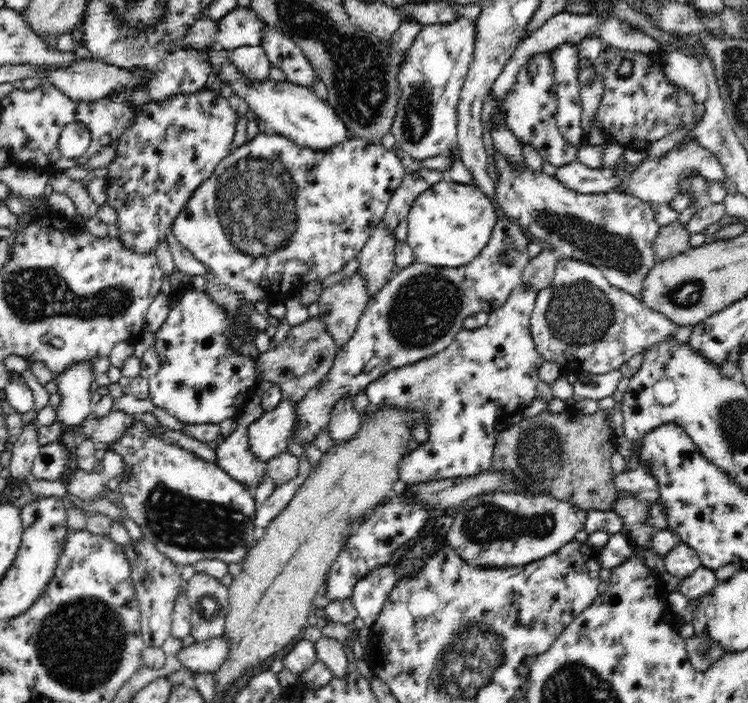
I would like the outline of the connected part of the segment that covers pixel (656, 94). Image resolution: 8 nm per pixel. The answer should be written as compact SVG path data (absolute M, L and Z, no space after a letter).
M606 46L604 56L610 62L606 62L608 70L604 72L604 94L602 94L600 108L596 110L596 114L593 116L593 126L606 132L608 139L626 148L647 150L653 142L664 138L666 134L670 134L674 130L678 130L680 126L692 128L692 126L698 124L698 118L694 113L695 101L684 88L676 86L676 84L672 84L667 80L661 66L661 54L654 58L650 54Z

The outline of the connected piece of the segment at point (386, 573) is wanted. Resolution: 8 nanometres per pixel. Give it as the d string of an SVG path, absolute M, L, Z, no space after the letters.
M384 564L356 584L350 599L365 626L371 627L378 620L384 602L398 582L394 567Z

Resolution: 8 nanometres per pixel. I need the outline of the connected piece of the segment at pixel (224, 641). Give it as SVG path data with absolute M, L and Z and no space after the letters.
M218 636L204 642L194 642L186 648L182 647L176 658L184 668L197 673L213 673L224 664L228 656L229 638Z

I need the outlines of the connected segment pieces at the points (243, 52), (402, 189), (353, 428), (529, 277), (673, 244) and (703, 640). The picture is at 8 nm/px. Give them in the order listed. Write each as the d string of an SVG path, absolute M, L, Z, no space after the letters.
M244 46L229 51L234 66L249 82L264 82L271 69L270 61L262 46Z
M411 173L406 174L396 188L392 198L390 199L387 211L383 216L383 224L389 232L394 229L404 218L407 218L412 203L424 192L429 189L428 182L421 180L419 177Z
M353 396L340 397L330 411L330 420L327 430L334 444L348 442L356 438L355 434L360 428L361 413L354 409Z
M544 249L536 257L531 258L521 274L521 284L532 290L544 290L550 286L555 275L559 258L554 251Z
M674 222L661 226L654 240L653 248L657 262L678 256L692 248L689 243L690 237L690 233L685 229L685 224Z
M705 632L704 634L694 634L690 638L686 638L684 642L692 667L701 673L711 670L712 665L726 654L726 652L723 652L723 648L712 642L709 634Z

